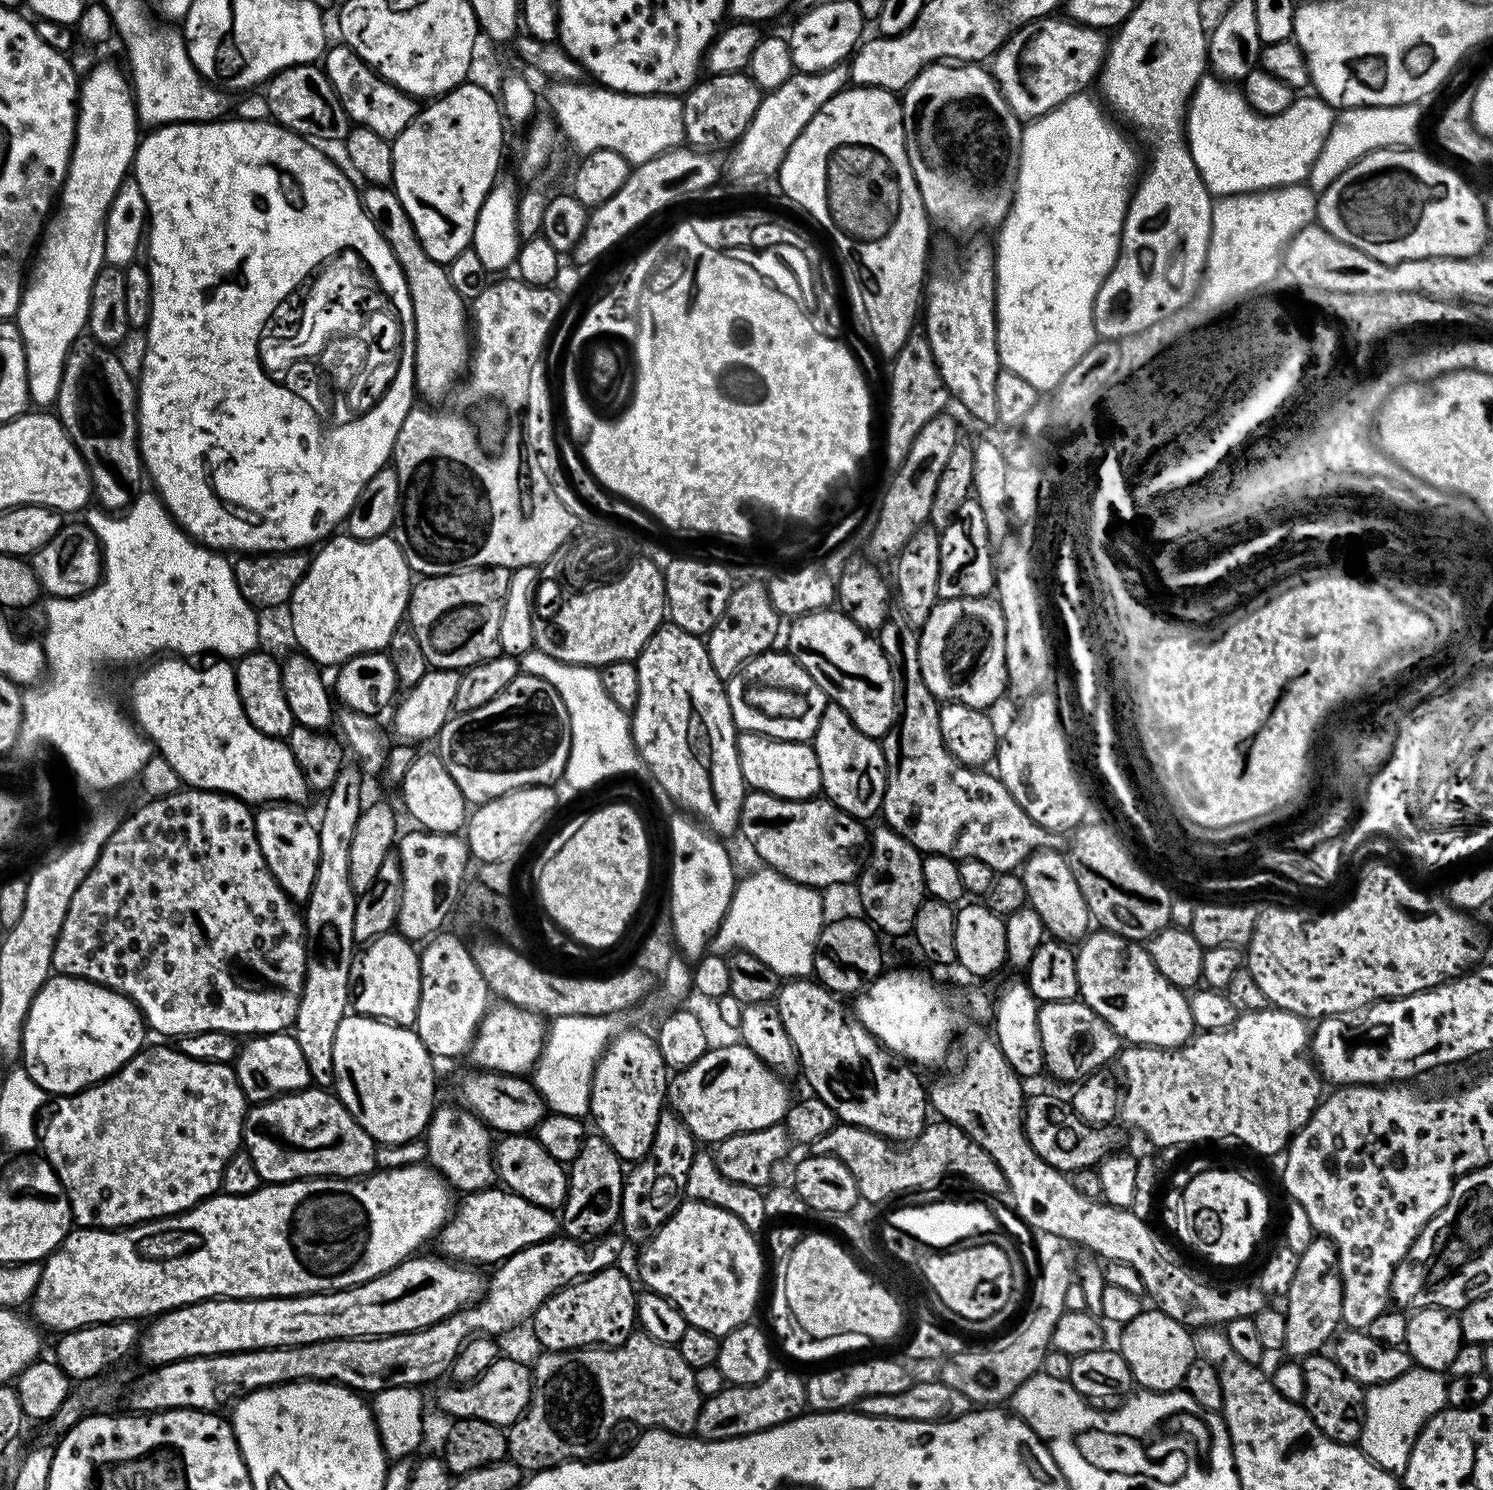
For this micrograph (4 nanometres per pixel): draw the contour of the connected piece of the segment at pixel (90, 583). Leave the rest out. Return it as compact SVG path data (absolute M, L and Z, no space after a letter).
M65 523L46 546L34 553L34 571L41 589L52 598L75 598L91 592L102 579L102 545L87 523Z

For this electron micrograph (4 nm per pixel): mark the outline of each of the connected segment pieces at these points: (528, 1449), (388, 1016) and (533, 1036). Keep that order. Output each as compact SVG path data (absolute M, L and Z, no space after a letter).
M633 1331L615 1346L585 1346L575 1350L548 1352L548 1428L507 1429L507 1459L525 1473L542 1472L557 1464L588 1462L599 1457L600 1436L608 1436L616 1424L625 1420L637 1424L640 1430L667 1430L673 1434L688 1434L696 1427L702 1397L696 1381L696 1369L686 1366L682 1354L671 1344L663 1344L643 1331Z
M393 930L373 940L359 953L352 969L350 989L350 1008L355 1015L387 1020L389 1024L412 1026L416 1023L419 997L420 952L413 941Z
M500 1002L500 1005L489 1007L480 1021L479 1028L472 1038L470 1057L477 1069L490 1072L507 1072L524 1074L535 1069L540 1053L544 1051L546 1024L535 1012L528 1012L516 1004Z

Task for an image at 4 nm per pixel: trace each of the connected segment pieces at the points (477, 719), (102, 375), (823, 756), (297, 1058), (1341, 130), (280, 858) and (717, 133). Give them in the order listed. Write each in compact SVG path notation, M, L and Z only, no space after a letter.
M518 674L514 682L510 682L502 694L490 698L486 706L478 706L478 710L462 712L445 720L438 743L444 764L450 770L450 778L458 782L458 790L462 790L469 805L479 806L519 788L555 785L555 780L559 781L563 777L568 765L572 727L566 706L550 682L537 676Z
M81 338L76 341L72 346L71 352L68 353L68 361L64 364L64 377L60 383L60 390L56 395L56 403L54 405L55 411L60 417L61 424L68 432L68 436L76 444L76 448L84 456L85 460L91 465L90 471L92 473L92 482L94 485L94 500L101 509L107 510L109 513L116 514L121 510L127 509L128 505L132 503L134 496L133 493L128 493L132 488L132 483L135 482L139 476L142 476L142 461L140 459L140 441L138 439L138 384L132 376L128 373L128 368L115 356L114 353L108 352L107 347L101 346L95 340L88 338Z
M829 703L814 737L816 757L820 763L820 784L823 795L834 806L857 818L872 816L884 806L884 793L890 783L884 773L884 752L871 736L862 734L858 726L838 705Z
M269 1032L257 1035L248 1045L237 1051L234 1067L236 1081L240 1084L245 1097L252 1102L263 1102L290 1092L299 1092L309 1087L310 1077L306 1058L298 1046L295 1035L283 1032Z
M1399 105L1395 108L1360 107L1343 109L1332 123L1332 128L1319 155L1310 169L1309 187L1324 192L1332 186L1341 173L1355 161L1379 148L1408 146L1414 138L1414 126L1418 120L1418 108Z
M272 802L255 813L258 846L262 846L268 868L285 894L296 902L307 901L312 892L320 853L320 833L317 825L313 821L311 824L307 814L300 808L303 807L293 806L288 802Z
M747 71L724 72L709 77L709 80L701 79L682 100L687 143L700 150L712 150L708 148L739 141L750 126L762 99L762 89L753 82Z

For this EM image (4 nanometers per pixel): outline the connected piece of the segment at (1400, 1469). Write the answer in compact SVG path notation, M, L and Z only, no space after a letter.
M1413 1367L1411 1371L1399 1373L1389 1384L1376 1384L1367 1389L1364 1398L1364 1428L1358 1437L1359 1447L1380 1468L1393 1474L1403 1474L1410 1462L1412 1448L1416 1444L1420 1431L1424 1429L1428 1419L1438 1412L1443 1412L1448 1402L1448 1386L1445 1377L1429 1368Z

